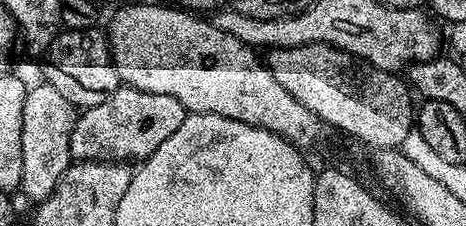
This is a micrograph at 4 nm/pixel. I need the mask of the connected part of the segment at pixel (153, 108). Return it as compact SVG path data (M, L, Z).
M120 84L117 92L101 104L86 107L76 117L73 140L69 140L72 159L81 162L125 162L138 164L149 157L187 119L187 109L173 96L141 92L141 88Z

